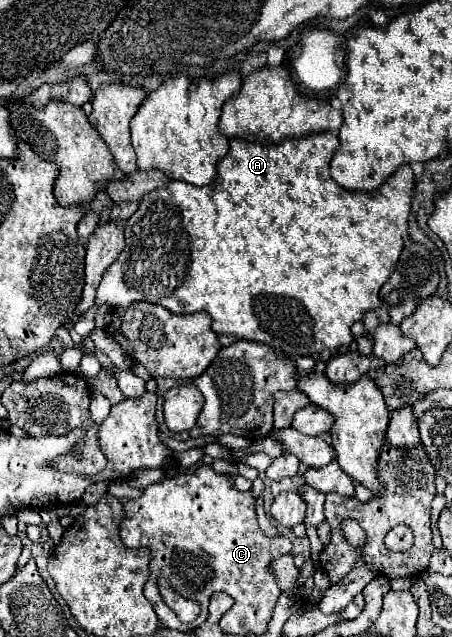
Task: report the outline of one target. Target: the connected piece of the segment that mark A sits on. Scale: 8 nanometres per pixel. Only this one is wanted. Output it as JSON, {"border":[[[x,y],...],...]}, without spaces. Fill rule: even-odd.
{"border":[[[331,132],[303,136],[297,140],[283,140],[281,144],[259,144],[259,142],[245,142],[245,140],[231,140],[229,152],[225,158],[217,164],[217,178],[215,184],[209,186],[191,186],[187,182],[171,180],[165,188],[157,188],[149,192],[137,212],[127,220],[125,224],[125,248],[117,262],[107,270],[107,276],[103,276],[99,290],[97,290],[97,306],[129,306],[135,300],[145,300],[151,304],[159,304],[173,314],[193,314],[193,312],[207,312],[213,318],[213,332],[217,336],[229,334],[241,340],[255,340],[263,342],[271,348],[281,350],[283,354],[291,358],[321,354],[323,350],[337,350],[341,346],[349,346],[353,340],[351,326],[363,318],[365,312],[377,308],[379,302],[379,290],[389,280],[389,274],[397,266],[397,258],[403,250],[405,238],[409,236],[407,220],[411,214],[411,196],[413,196],[413,170],[411,166],[401,166],[389,180],[375,190],[373,194],[353,194],[349,190],[343,190],[339,184],[331,178],[331,158],[339,150],[339,138]]]}

